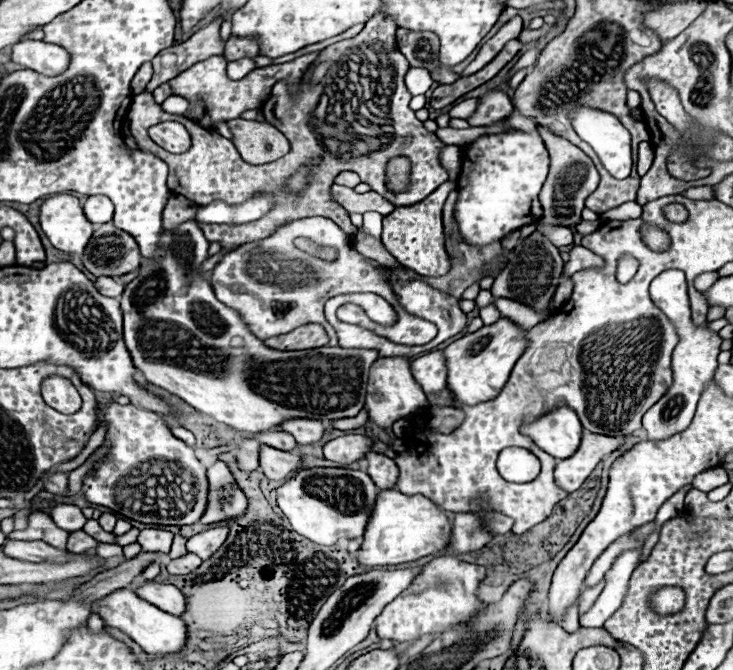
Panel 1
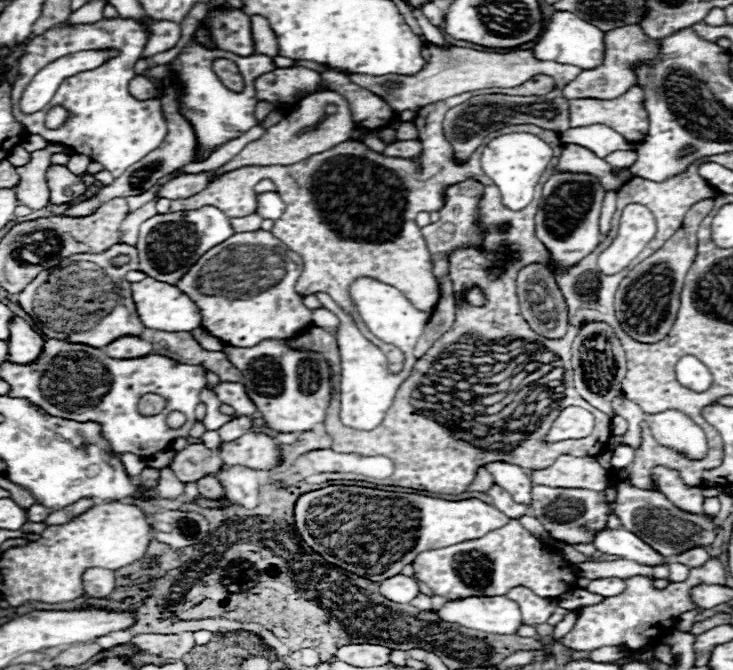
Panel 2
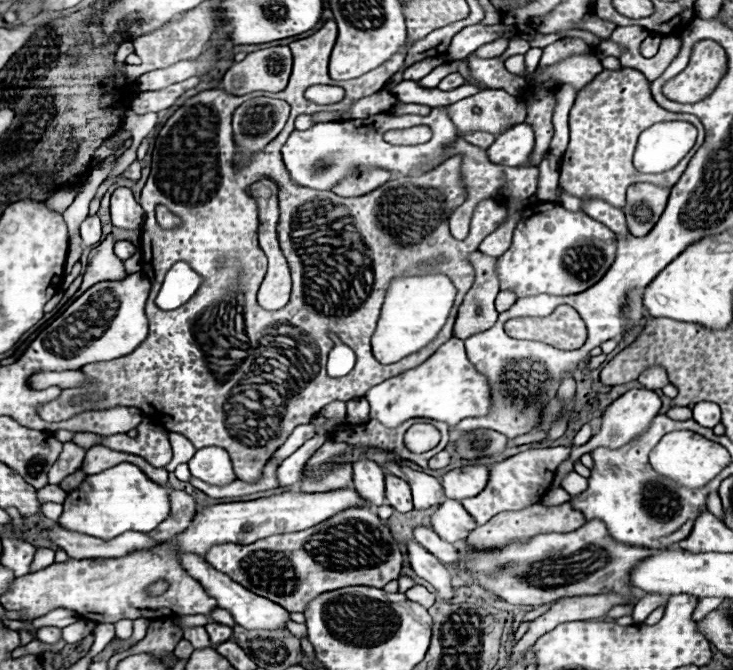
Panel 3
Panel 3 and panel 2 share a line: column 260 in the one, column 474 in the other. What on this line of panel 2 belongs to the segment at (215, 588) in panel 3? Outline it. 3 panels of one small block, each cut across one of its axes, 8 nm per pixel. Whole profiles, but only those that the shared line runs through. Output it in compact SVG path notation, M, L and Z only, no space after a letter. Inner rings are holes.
M472 596L446 606L436 612L444 622L454 622L490 634L516 634L522 626L520 608L506 596Z

